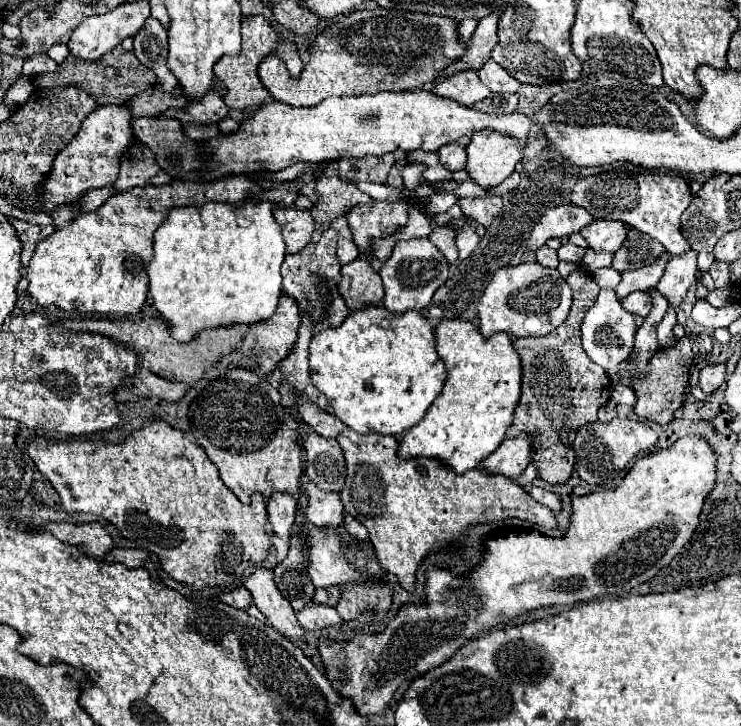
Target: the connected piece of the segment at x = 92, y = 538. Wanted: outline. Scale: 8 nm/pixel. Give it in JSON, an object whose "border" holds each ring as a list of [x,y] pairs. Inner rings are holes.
{"border":[[[89,521],[89,523],[47,523],[39,527],[39,531],[51,531],[63,543],[83,545],[85,553],[93,553],[95,557],[105,557],[113,551],[113,537],[109,535],[107,527]]]}

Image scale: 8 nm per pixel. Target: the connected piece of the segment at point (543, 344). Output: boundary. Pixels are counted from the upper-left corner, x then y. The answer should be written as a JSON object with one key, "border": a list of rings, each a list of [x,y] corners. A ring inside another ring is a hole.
{"border":[[[575,271],[567,277],[569,287],[573,289],[573,305],[565,325],[557,327],[545,337],[515,339],[515,347],[523,359],[523,397],[505,437],[531,433],[535,443],[531,463],[537,467],[539,477],[553,485],[565,483],[573,473],[573,437],[577,429],[597,421],[599,407],[609,401],[611,379],[605,369],[587,357],[581,345],[581,321],[599,293],[599,285],[589,275],[591,273],[587,271]]]}

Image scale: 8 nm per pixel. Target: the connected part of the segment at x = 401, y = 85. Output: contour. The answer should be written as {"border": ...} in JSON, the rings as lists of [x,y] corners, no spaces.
{"border":[[[379,7],[373,11],[353,11],[329,23],[315,37],[309,63],[299,79],[291,79],[285,63],[275,55],[269,55],[259,65],[259,77],[273,99],[293,107],[315,107],[331,95],[417,91],[433,83],[467,49],[469,43],[459,37],[455,19]]]}

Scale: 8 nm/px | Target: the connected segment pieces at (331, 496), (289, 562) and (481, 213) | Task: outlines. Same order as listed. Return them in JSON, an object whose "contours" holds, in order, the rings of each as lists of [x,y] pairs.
{"contours":[[[[305,481],[301,489],[303,493],[307,493],[307,507],[303,511],[307,521],[315,523],[315,527],[343,523],[343,503],[339,499],[339,493],[321,491],[311,481]]],[[[293,527],[293,533],[291,533],[291,539],[293,543],[289,543],[289,553],[287,557],[273,569],[273,575],[275,575],[275,585],[277,589],[283,593],[283,597],[291,603],[291,607],[295,611],[301,611],[305,603],[311,603],[311,597],[313,597],[313,583],[309,581],[309,577],[305,577],[305,553],[301,553],[301,541],[297,541],[297,533],[299,533],[299,527]]],[[[485,195],[485,197],[465,197],[465,199],[459,199],[459,205],[461,205],[461,209],[465,211],[467,217],[473,217],[481,225],[489,227],[493,217],[501,211],[503,201],[501,201],[501,197]]]]}

